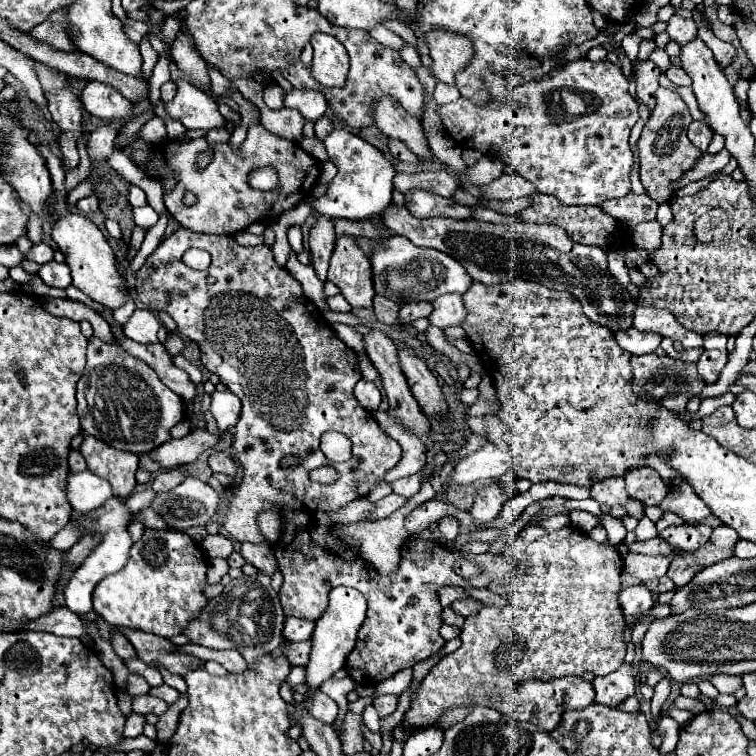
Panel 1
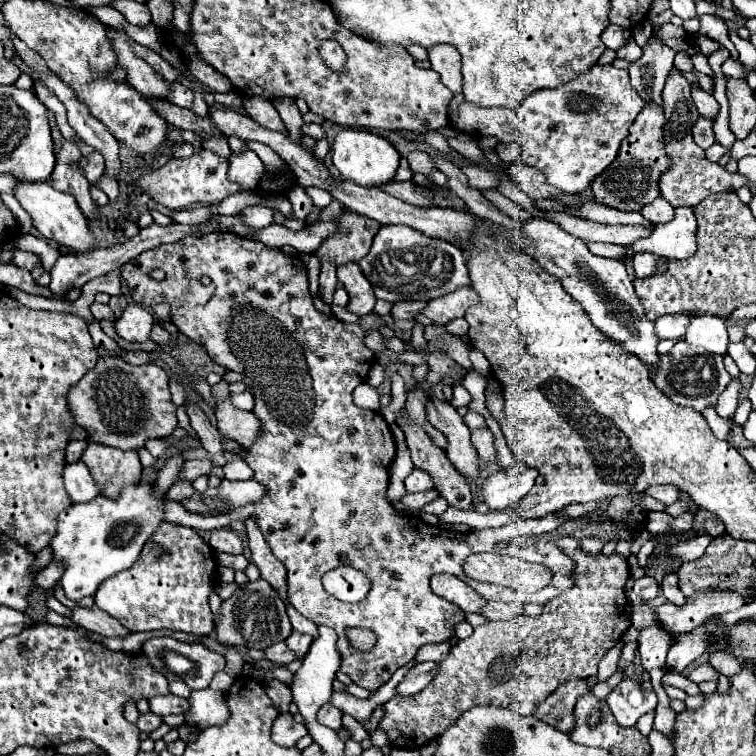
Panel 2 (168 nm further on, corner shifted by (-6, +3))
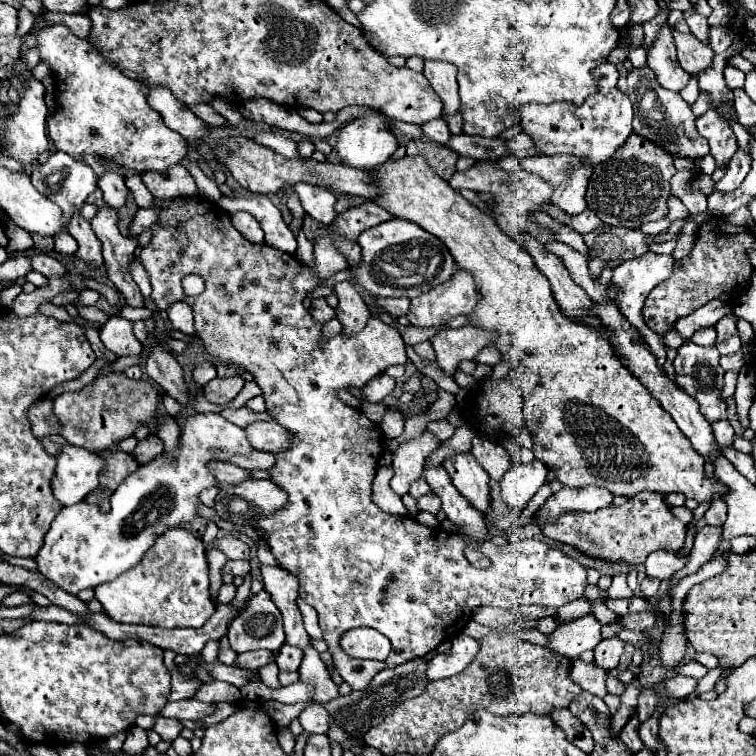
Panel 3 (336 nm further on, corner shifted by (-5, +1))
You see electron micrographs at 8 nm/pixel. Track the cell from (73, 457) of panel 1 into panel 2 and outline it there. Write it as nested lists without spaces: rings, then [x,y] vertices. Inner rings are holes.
[[[71,440],[65,448],[65,460],[67,462],[75,462],[81,458],[83,450],[87,448],[87,440]]]

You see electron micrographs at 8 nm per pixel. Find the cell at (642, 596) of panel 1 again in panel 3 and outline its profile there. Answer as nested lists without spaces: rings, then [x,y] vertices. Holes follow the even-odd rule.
[[[644,578],[644,580],[642,580],[642,584],[640,584],[640,588],[642,588],[642,594],[644,594],[646,598],[652,598],[652,596],[656,596],[656,592],[658,592],[658,586],[660,586],[660,580],[656,580],[656,578]]]

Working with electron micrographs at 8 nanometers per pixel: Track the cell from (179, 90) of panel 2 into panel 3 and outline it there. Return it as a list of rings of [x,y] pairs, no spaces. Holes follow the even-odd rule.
[[[192,104],[190,110],[192,110],[200,120],[204,120],[206,124],[212,124],[212,126],[222,126],[222,124],[226,122],[218,112],[212,110],[210,104]]]

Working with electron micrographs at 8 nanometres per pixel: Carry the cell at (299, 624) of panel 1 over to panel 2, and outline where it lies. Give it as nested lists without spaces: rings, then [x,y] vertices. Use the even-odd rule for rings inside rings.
[[[293,632],[293,634],[285,640],[287,648],[291,648],[299,658],[303,658],[303,656],[307,654],[311,642],[313,642],[311,636],[307,636],[307,634],[299,634],[299,632]]]

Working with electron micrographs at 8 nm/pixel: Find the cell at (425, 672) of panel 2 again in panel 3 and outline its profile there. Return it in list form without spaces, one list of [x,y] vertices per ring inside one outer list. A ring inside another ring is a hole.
[[[458,634],[452,640],[452,650],[448,654],[436,654],[434,658],[430,658],[426,666],[426,678],[440,680],[462,672],[472,662],[476,652],[478,652],[478,642],[466,634]]]

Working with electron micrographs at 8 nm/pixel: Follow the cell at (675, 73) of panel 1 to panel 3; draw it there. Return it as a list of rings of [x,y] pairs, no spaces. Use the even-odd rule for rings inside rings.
[[[710,108],[706,114],[696,118],[696,128],[708,140],[710,154],[716,158],[716,164],[726,166],[734,156],[734,150],[738,148],[736,136],[728,122],[720,118],[720,114],[714,108]]]

